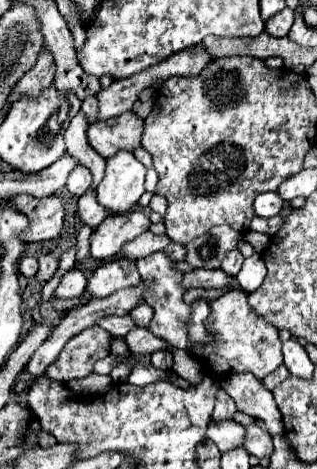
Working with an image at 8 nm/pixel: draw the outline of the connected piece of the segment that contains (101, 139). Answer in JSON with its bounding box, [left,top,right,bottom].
[88,111,144,157]

